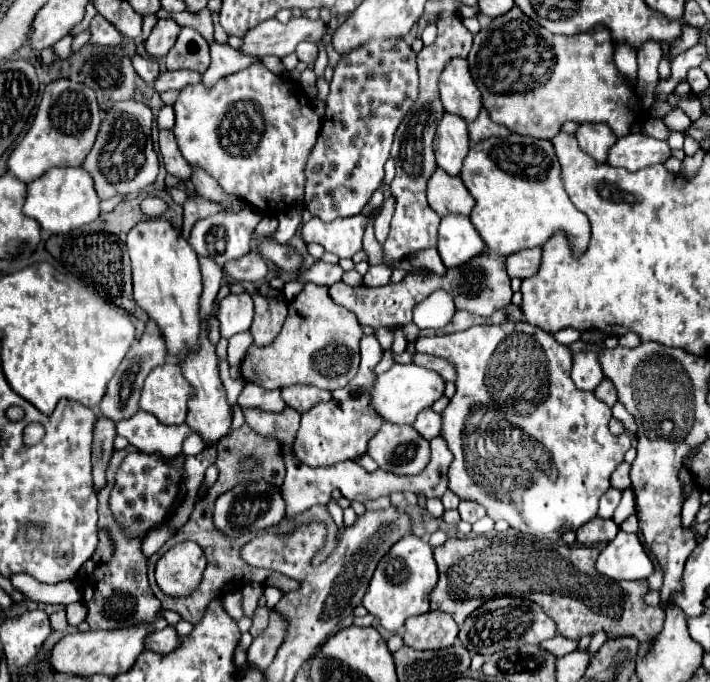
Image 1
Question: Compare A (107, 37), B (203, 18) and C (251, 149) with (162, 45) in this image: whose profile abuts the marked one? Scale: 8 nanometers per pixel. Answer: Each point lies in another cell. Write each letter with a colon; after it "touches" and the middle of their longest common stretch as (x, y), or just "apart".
A: apart
B: touches (173, 20)
C: apart

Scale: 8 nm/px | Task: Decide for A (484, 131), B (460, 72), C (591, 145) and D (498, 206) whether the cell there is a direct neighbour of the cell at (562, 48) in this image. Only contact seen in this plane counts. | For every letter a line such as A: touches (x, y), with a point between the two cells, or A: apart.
A: touches (494, 121)
B: touches (474, 82)
C: touches (603, 123)
D: touches (529, 136)

